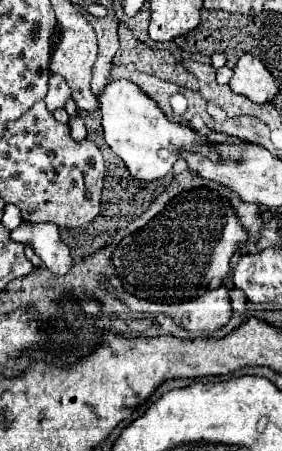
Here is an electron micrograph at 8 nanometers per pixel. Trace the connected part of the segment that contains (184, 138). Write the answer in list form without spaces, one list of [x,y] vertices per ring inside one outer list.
[[[110,80],[98,94],[98,102],[100,102],[100,112],[102,112],[102,128],[104,128],[104,138],[108,142],[108,146],[112,148],[112,152],[116,152],[124,164],[128,166],[130,174],[138,180],[158,180],[162,176],[166,176],[170,172],[170,168],[174,166],[174,162],[180,158],[180,152],[186,150],[186,152],[202,152],[206,156],[214,156],[214,152],[210,152],[210,144],[218,142],[220,138],[226,138],[226,136],[218,136],[218,134],[210,134],[210,136],[202,136],[200,132],[194,132],[190,130],[188,126],[184,124],[174,124],[170,122],[162,110],[158,108],[158,104],[148,98],[134,82],[130,80]]]

